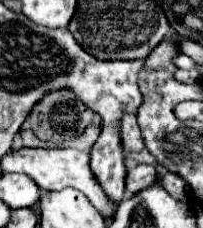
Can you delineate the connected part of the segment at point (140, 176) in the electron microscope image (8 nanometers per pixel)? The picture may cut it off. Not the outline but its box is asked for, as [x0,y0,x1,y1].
[128,164,160,196]

